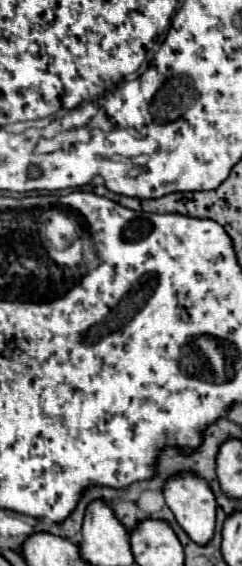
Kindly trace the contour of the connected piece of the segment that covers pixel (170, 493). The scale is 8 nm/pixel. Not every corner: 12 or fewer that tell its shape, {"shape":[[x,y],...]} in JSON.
{"shape":[[194,474],[170,478],[164,500],[190,540],[208,544],[216,500]]}

